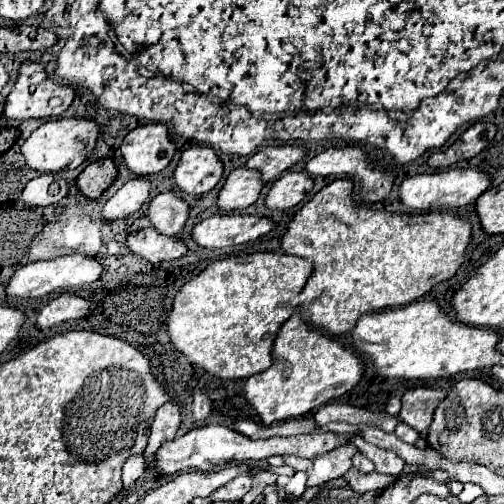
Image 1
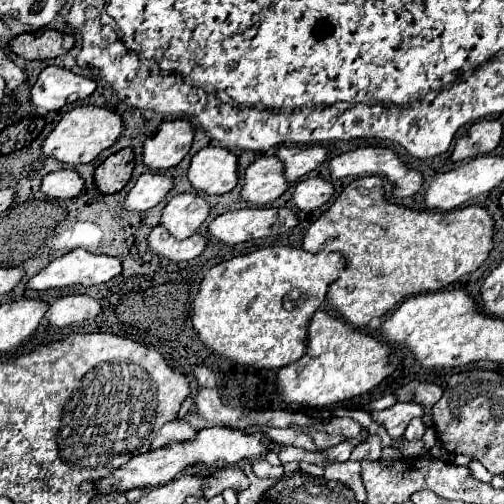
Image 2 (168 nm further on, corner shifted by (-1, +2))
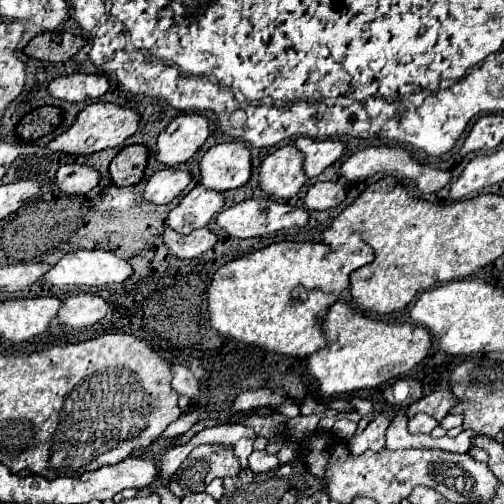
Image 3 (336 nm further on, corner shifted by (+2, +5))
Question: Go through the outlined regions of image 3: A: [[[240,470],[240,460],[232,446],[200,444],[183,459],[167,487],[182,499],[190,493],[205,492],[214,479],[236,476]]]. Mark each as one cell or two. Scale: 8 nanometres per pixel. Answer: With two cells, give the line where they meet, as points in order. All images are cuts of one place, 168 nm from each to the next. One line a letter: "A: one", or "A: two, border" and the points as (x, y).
A: one

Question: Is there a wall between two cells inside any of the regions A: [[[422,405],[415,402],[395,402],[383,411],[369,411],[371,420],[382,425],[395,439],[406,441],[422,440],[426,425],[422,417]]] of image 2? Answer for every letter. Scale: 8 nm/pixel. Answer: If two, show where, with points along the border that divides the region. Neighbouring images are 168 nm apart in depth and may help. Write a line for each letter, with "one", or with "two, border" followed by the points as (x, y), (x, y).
A: two, border (419, 418), (413, 418), (406, 425), (401, 435), (402, 438)

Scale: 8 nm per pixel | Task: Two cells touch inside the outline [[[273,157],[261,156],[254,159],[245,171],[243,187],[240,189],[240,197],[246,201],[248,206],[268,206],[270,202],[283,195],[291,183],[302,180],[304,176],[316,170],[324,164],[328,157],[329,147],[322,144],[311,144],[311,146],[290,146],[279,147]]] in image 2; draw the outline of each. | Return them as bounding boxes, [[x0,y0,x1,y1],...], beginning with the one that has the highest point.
[[275,144,329,183],[240,156,290,206]]

